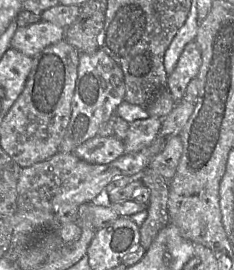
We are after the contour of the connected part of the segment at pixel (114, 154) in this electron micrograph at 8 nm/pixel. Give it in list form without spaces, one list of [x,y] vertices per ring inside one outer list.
[[[95,136],[74,149],[73,154],[91,164],[109,164],[125,152],[125,144],[113,136]]]

